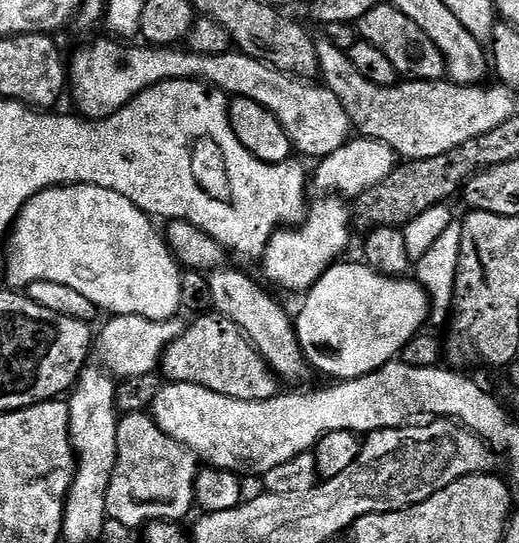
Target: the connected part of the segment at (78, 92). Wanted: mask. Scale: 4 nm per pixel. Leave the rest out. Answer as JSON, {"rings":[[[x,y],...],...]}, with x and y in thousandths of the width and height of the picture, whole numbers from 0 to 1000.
{"rings":[[[206,70],[156,87],[133,107],[133,173],[145,179],[145,195],[154,203],[146,204],[162,219],[206,217],[306,151],[364,144],[397,151],[439,177],[478,180],[518,199],[518,206],[526,206],[526,214],[534,214],[539,228],[553,238],[563,271],[574,282],[578,276],[586,293],[632,291],[642,280],[649,280],[649,273],[669,267],[680,252],[676,210],[632,158],[605,158],[605,149],[547,136],[505,107],[484,107],[466,96],[395,103],[374,99],[358,88],[308,88],[289,81],[235,85],[229,79],[235,76]]]}

